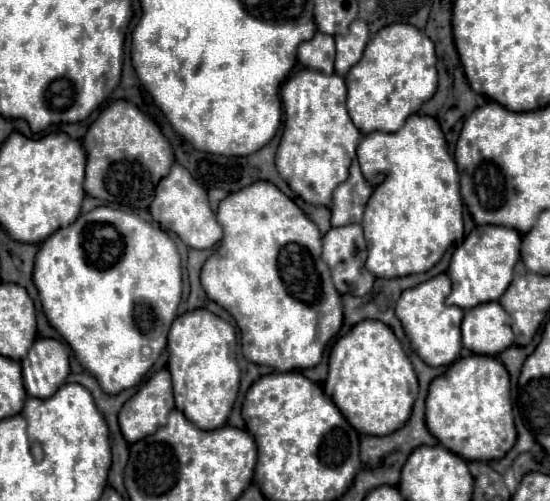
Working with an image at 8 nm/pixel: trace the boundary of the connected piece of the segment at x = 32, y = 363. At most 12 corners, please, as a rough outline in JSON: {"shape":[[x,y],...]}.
{"shape":[[36,339],[24,359],[28,395],[50,397],[70,373],[68,349]]}

